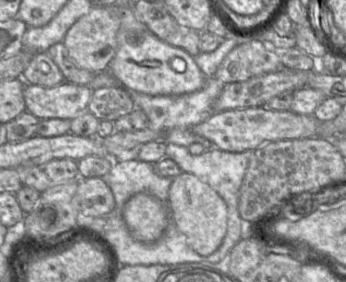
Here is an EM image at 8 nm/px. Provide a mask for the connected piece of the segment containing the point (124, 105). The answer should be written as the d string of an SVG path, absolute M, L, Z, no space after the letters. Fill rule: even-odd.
M102 87L92 91L88 111L100 121L116 121L136 108L124 87Z

